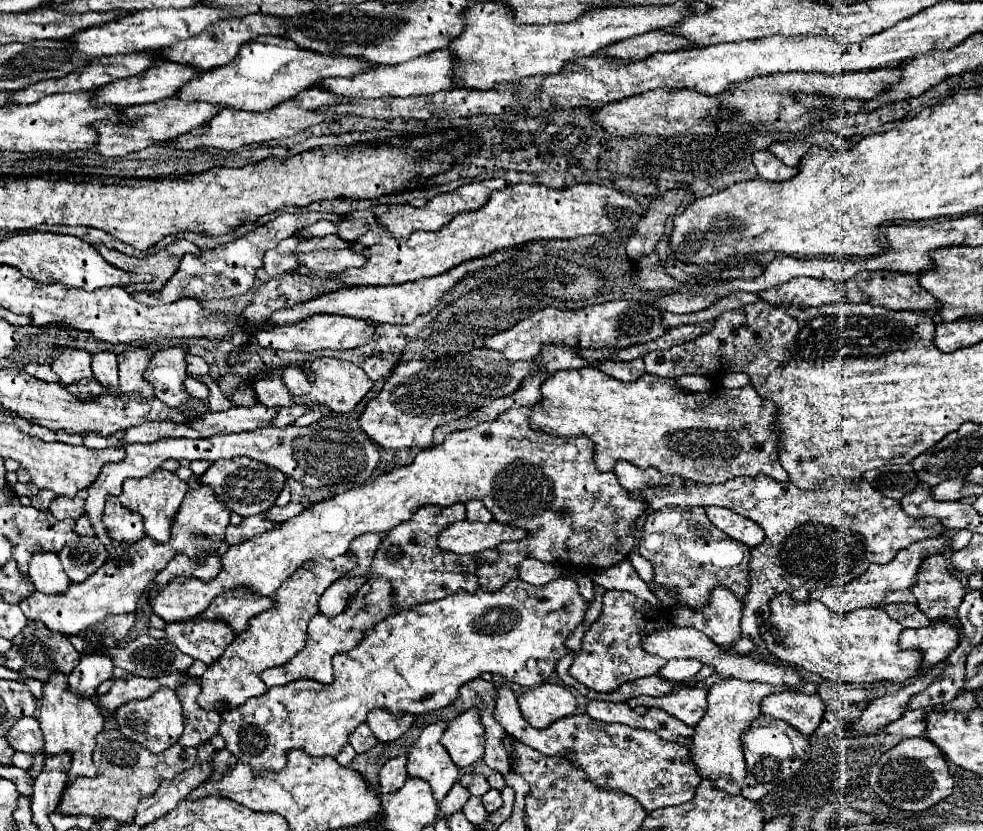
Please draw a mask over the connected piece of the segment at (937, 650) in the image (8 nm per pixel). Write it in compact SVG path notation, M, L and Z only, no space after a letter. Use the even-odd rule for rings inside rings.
M934 620L926 628L908 628L900 634L900 646L920 648L924 654L924 666L942 662L960 642L960 630L944 620Z

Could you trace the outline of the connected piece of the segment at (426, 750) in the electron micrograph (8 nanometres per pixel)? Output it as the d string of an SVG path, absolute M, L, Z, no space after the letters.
M444 722L426 726L418 742L412 746L406 764L406 772L410 778L422 778L430 784L436 802L442 802L452 784L460 780L460 768L452 764L446 748L440 744L444 730Z

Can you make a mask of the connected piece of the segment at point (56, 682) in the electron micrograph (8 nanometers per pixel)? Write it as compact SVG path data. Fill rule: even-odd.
M54 672L48 682L44 682L44 696L42 696L42 706L38 714L40 730L44 736L44 754L54 756L54 754L70 754L72 766L68 770L68 784L76 780L78 776L96 776L98 770L92 764L92 752L96 746L96 734L102 732L104 728L104 716L100 708L94 704L94 700L84 700L78 698L68 690L66 676L60 672Z

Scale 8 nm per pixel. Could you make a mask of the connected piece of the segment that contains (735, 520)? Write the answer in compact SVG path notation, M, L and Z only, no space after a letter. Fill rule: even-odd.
M708 506L706 514L708 514L710 522L716 528L720 528L730 538L734 538L734 540L738 540L738 542L742 542L742 544L746 544L750 548L754 548L760 542L764 542L762 528L756 522L752 522L752 520L748 520L748 518L732 512L732 510L718 508L718 506Z

